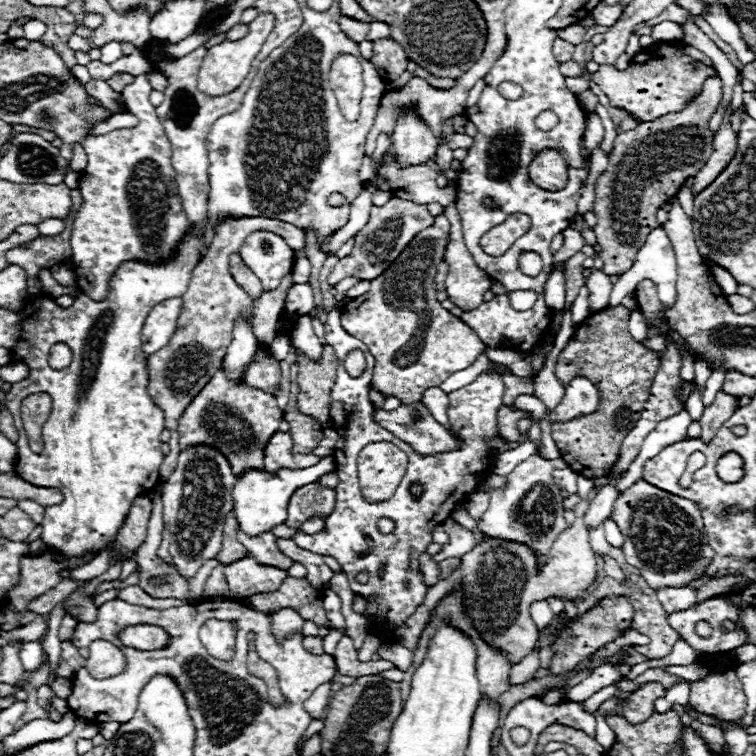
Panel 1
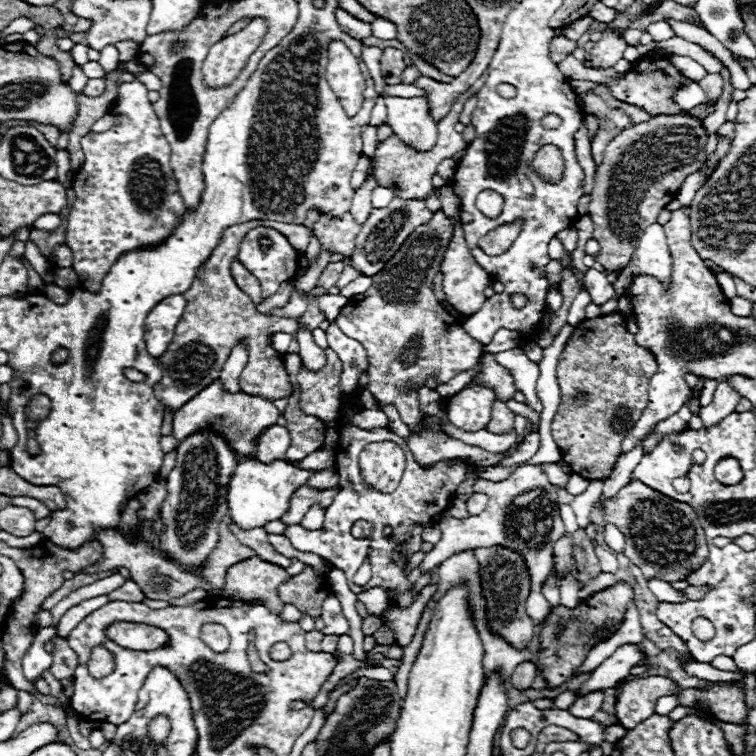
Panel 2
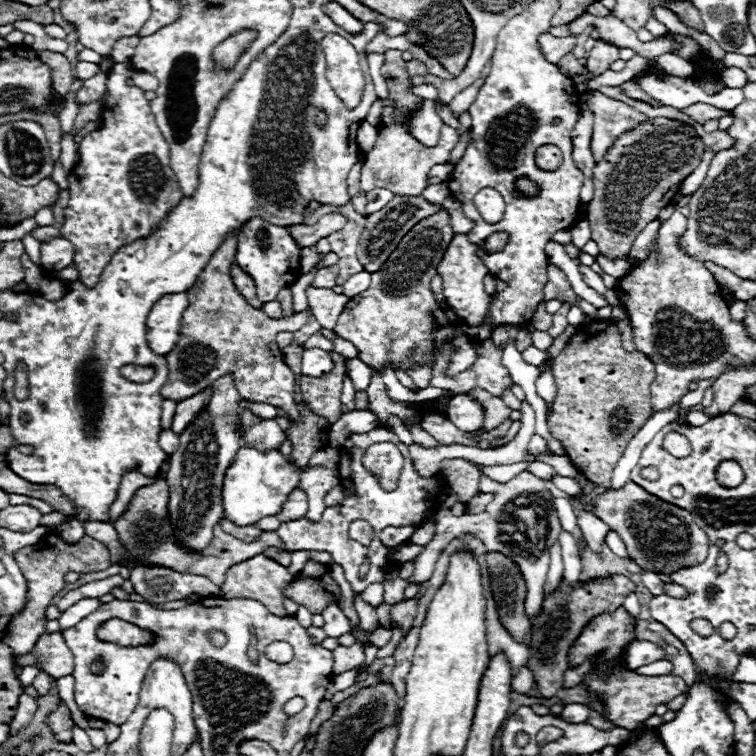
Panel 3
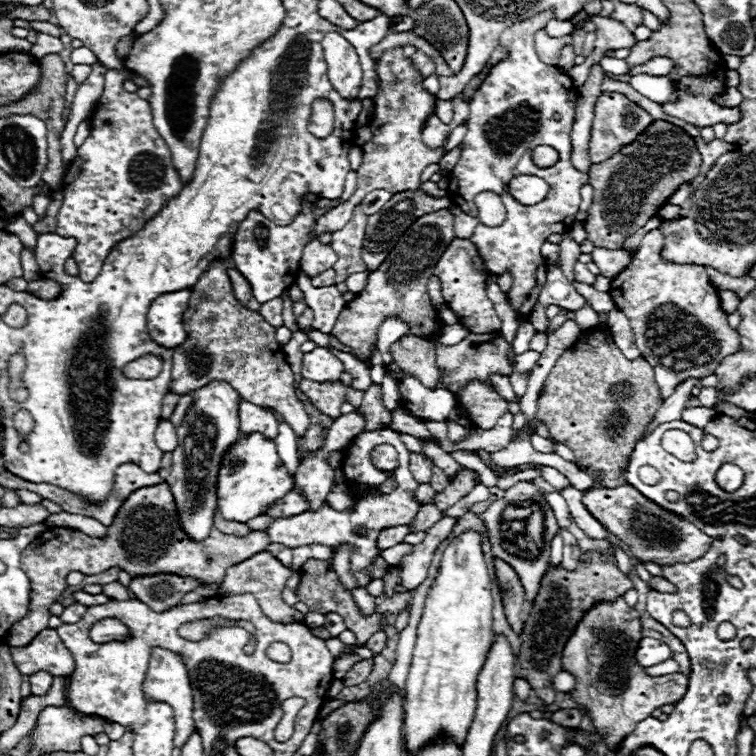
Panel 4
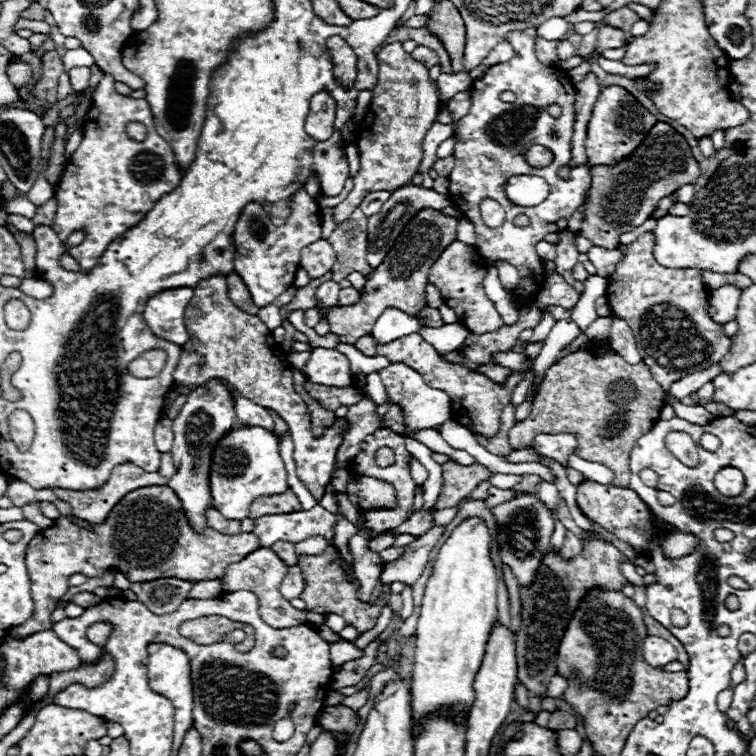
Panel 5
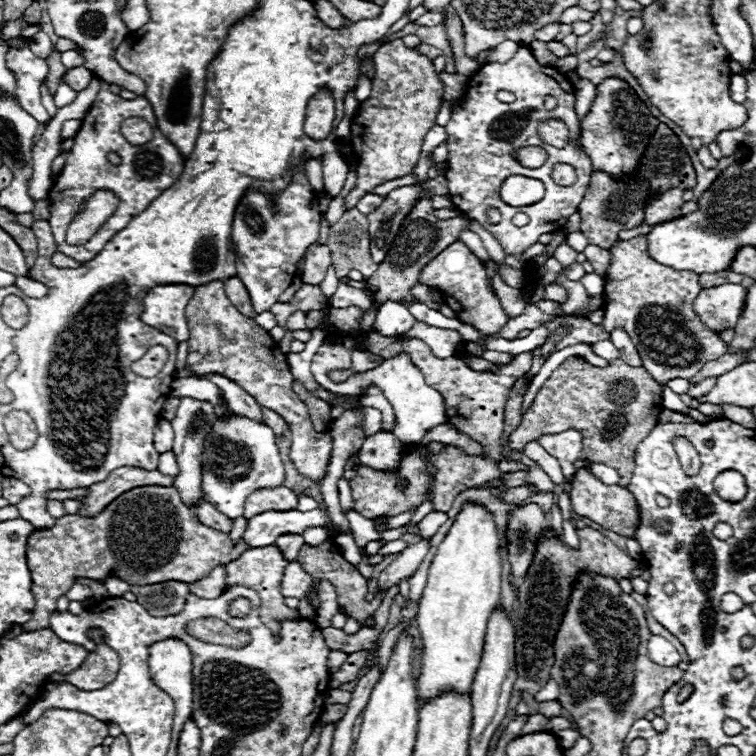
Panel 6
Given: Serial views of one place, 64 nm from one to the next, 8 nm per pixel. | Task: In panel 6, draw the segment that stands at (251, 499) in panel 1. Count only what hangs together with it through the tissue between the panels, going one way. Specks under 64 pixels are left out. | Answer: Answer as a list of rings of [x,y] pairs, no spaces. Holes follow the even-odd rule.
[[[234,414],[228,420],[214,424],[212,436],[206,440],[204,470],[204,496],[218,512],[228,518],[240,518],[244,514],[246,498],[252,492],[260,488],[278,488],[284,484],[286,478],[274,432],[266,424]]]

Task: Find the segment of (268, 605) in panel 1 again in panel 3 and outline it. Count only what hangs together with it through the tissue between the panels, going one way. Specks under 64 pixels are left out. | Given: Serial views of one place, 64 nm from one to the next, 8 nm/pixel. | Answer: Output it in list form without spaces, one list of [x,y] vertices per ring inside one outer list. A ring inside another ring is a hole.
[[[310,560],[304,570],[284,588],[284,596],[292,598],[300,606],[306,606],[312,614],[320,614],[328,602],[338,602],[340,588],[332,580],[326,564]]]

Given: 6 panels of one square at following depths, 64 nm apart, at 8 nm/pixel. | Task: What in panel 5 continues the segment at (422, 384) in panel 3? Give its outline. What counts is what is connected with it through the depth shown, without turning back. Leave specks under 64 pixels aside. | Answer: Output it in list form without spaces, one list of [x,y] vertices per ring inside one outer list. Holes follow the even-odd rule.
[[[416,334],[402,336],[402,338],[398,338],[398,340],[390,342],[390,344],[376,346],[376,348],[378,348],[378,354],[386,356],[390,362],[404,362],[406,366],[416,368],[416,372],[424,378],[424,382],[428,386],[448,392],[448,396],[452,396],[454,420],[460,422],[462,426],[466,426],[474,434],[494,436],[498,432],[498,428],[500,428],[500,412],[510,402],[514,386],[522,380],[520,374],[512,374],[506,380],[504,386],[498,386],[492,380],[488,380],[484,374],[472,374],[464,366],[444,364],[444,360],[440,360],[440,354],[436,354],[436,350],[430,350],[430,344],[426,344],[424,338],[416,336]]]

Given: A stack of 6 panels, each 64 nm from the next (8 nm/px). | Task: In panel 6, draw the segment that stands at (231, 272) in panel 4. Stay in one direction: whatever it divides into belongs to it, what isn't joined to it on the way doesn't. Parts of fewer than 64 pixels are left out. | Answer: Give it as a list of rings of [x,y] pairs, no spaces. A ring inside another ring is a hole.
[[[232,276],[232,278],[226,280],[224,284],[226,284],[226,296],[230,298],[230,302],[232,302],[244,316],[252,316],[252,318],[256,318],[254,306],[252,306],[250,296],[248,296],[248,290],[246,290],[246,286],[240,282],[240,278]]]

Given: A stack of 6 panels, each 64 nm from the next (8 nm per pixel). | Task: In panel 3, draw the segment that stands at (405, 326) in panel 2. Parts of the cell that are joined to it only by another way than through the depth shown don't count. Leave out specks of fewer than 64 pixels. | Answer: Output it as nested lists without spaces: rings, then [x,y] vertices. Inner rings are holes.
[[[444,210],[416,224],[416,228],[412,228],[412,232],[408,232],[408,236],[400,240],[396,252],[392,252],[384,268],[372,274],[370,288],[350,298],[350,302],[344,306],[334,326],[334,332],[338,336],[352,340],[352,344],[360,348],[360,360],[368,364],[372,370],[372,380],[366,390],[368,400],[370,400],[370,410],[376,412],[382,422],[386,422],[390,414],[396,414],[402,420],[414,422],[410,426],[410,432],[414,436],[414,442],[424,448],[434,448],[438,442],[432,436],[428,436],[428,432],[422,430],[420,426],[422,416],[412,402],[392,402],[390,400],[386,392],[386,384],[382,382],[382,372],[378,374],[378,370],[384,370],[388,364],[392,364],[394,370],[400,368],[404,372],[424,362],[436,364],[436,350],[444,344],[456,346],[456,352],[450,356],[446,376],[456,376],[476,362],[474,342],[466,334],[458,334],[456,338],[450,338],[456,332],[456,328],[446,318],[444,310],[440,310],[430,290],[430,280],[432,276],[436,276],[436,268],[452,236],[454,236],[454,230],[450,226],[450,216]],[[386,268],[394,268],[392,274],[388,274]]]

